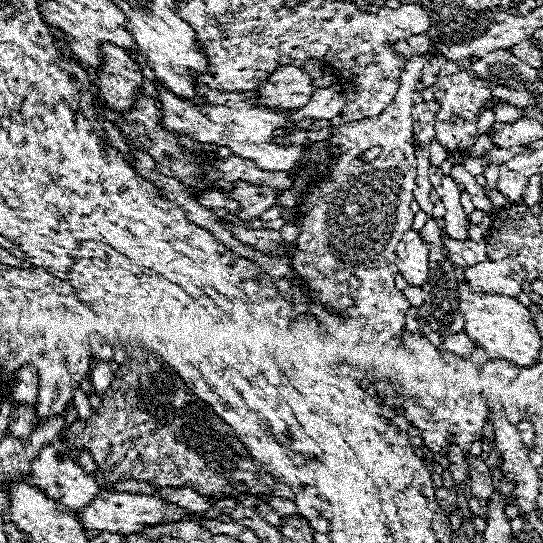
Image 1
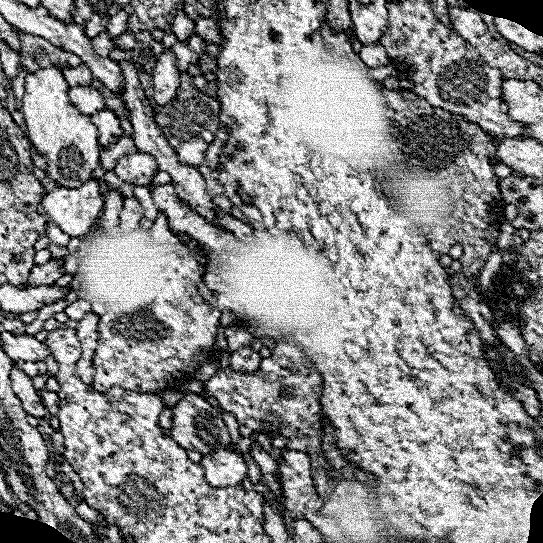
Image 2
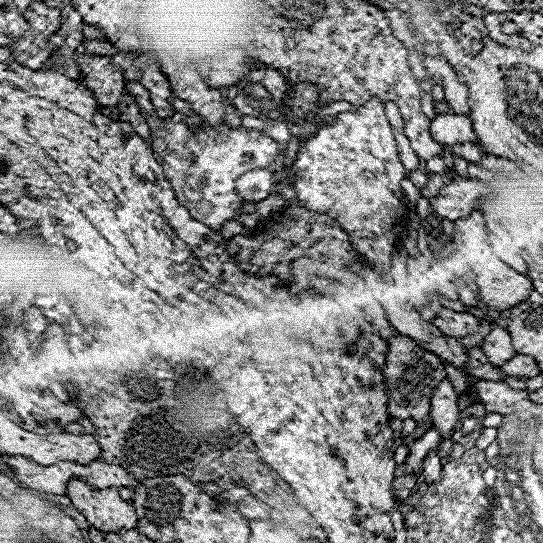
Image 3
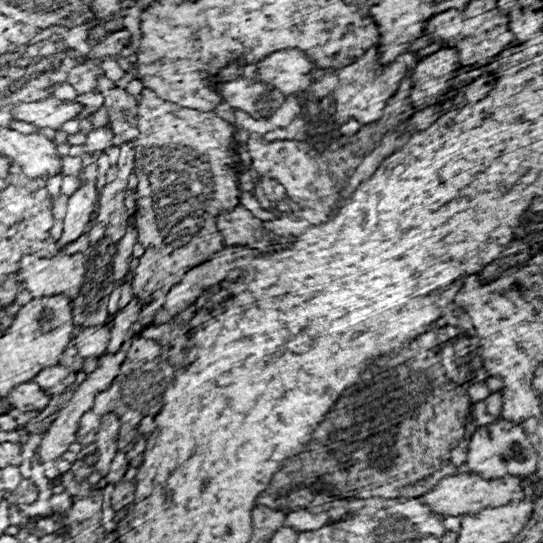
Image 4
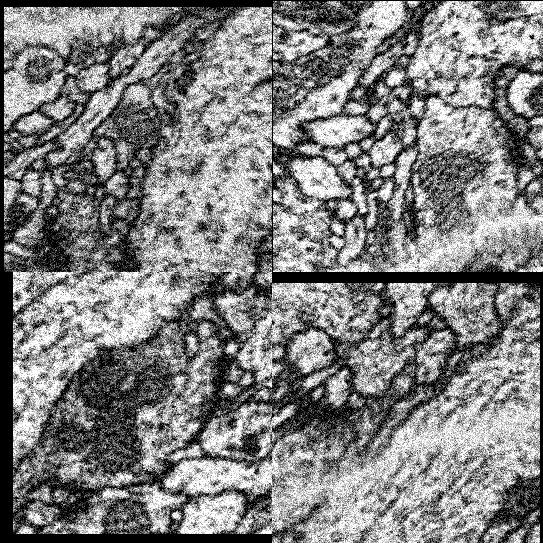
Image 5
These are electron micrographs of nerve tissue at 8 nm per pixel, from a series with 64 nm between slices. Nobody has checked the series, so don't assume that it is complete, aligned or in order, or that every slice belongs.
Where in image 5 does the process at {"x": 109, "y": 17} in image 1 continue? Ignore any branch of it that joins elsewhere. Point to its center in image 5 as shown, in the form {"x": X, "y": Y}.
{"x": 468, "y": 308}

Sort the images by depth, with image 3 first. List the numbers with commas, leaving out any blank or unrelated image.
3, 2, 5, 4, 1

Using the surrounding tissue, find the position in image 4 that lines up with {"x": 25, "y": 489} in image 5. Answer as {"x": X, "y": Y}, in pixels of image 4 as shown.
{"x": 287, "y": 489}

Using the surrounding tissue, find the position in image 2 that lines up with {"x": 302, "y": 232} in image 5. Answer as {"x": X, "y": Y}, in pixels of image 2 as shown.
{"x": 7, "y": 243}

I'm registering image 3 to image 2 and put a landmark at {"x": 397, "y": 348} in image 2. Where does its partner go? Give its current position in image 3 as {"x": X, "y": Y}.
{"x": 127, "y": 249}

